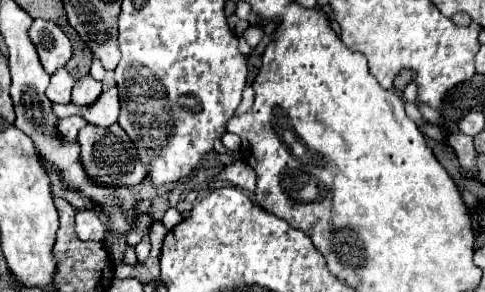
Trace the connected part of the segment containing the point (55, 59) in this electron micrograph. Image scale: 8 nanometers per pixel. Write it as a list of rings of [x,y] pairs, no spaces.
[[[37,18],[29,30],[29,36],[39,52],[41,64],[47,74],[57,72],[57,68],[65,68],[65,64],[71,60],[71,42],[57,24]]]

